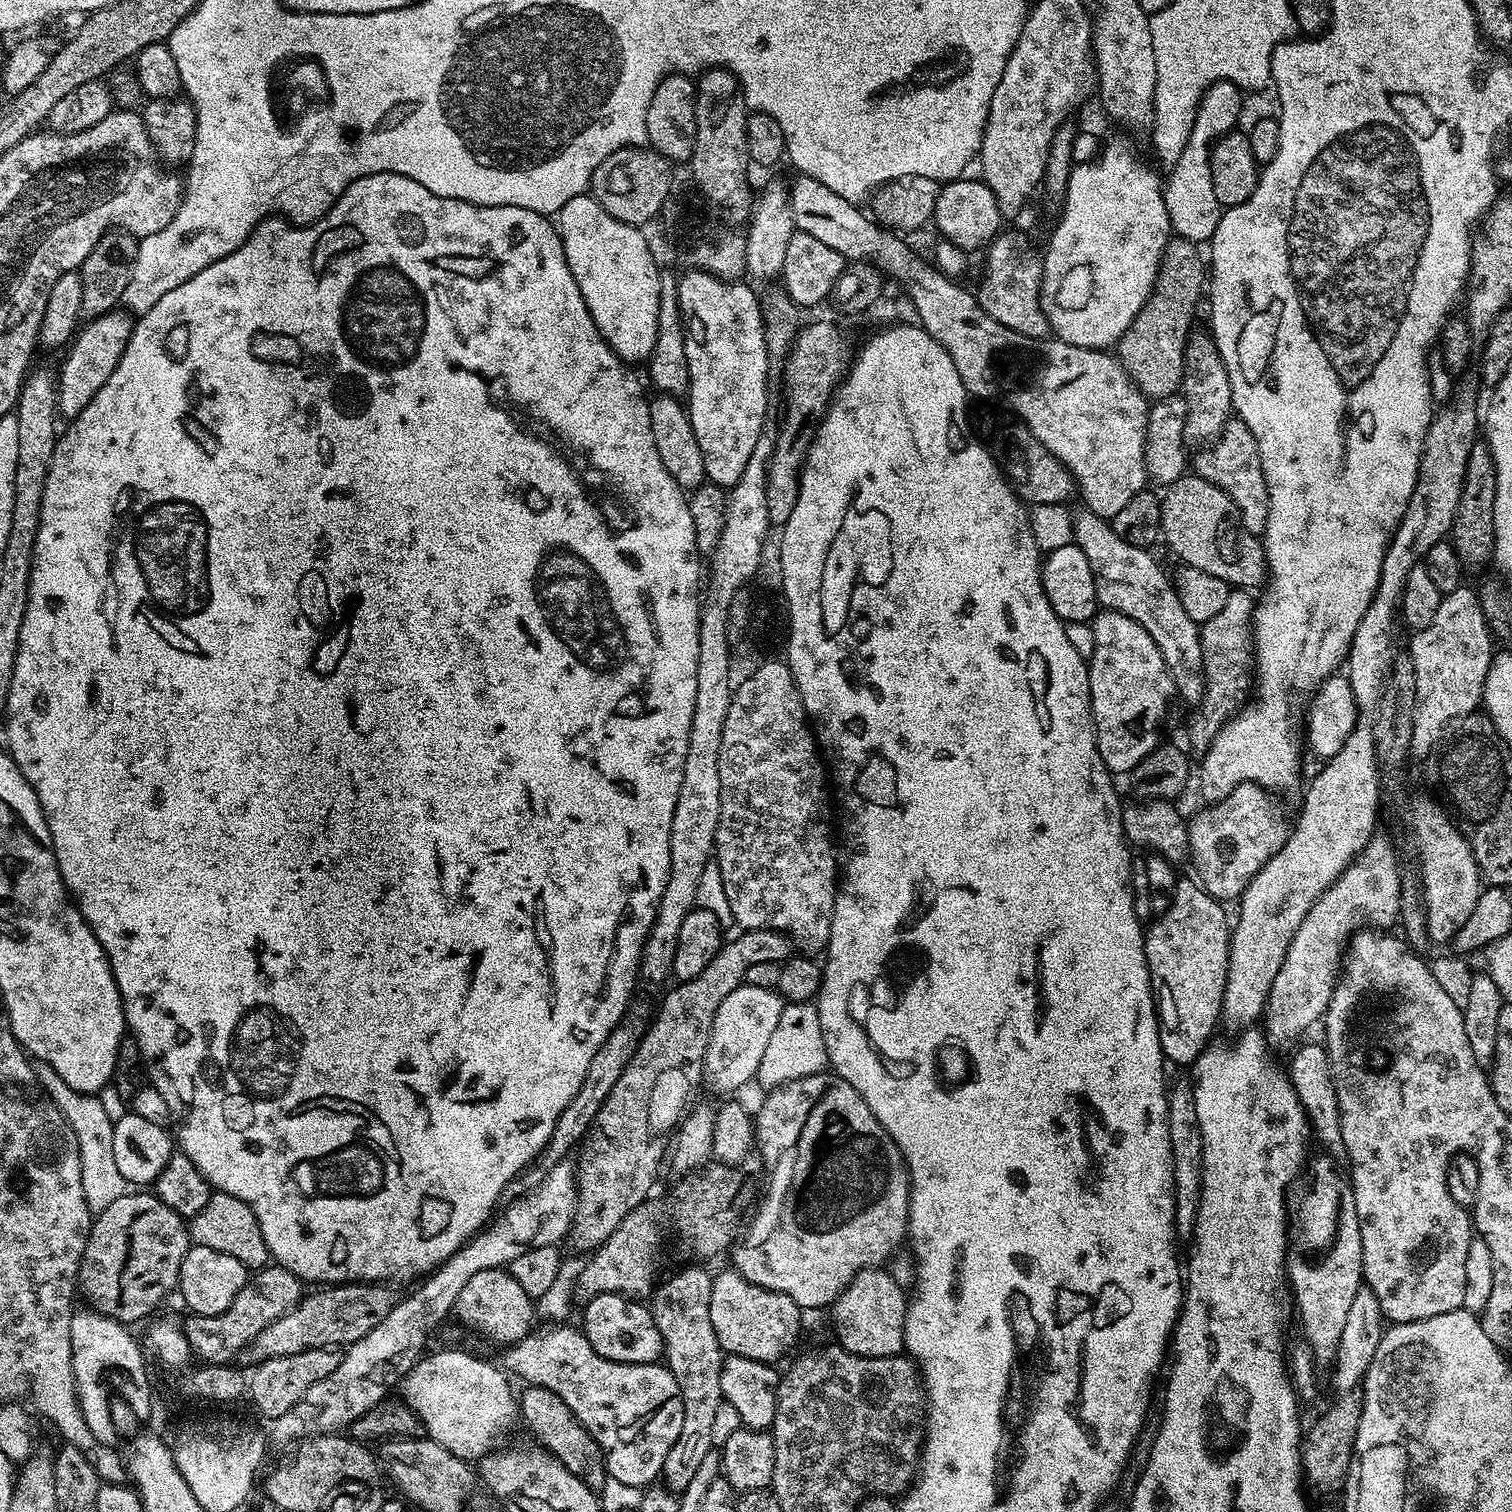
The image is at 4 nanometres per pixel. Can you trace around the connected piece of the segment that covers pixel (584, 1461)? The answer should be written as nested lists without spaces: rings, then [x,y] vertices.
[[[535,1386],[525,1389],[525,1392],[521,1391],[518,1396],[518,1416],[522,1422],[524,1419],[525,1426],[536,1435],[535,1443],[548,1455],[564,1464],[566,1470],[578,1476],[593,1491],[600,1491],[608,1477],[600,1447],[574,1418],[570,1406],[566,1406],[566,1402],[562,1402],[556,1392]]]

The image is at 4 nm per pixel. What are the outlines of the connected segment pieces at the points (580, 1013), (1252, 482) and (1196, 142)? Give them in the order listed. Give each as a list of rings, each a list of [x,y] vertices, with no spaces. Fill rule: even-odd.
[[[383,172],[383,173],[382,173],[382,174],[370,174],[370,175],[369,175],[369,176],[363,176],[363,177],[362,177],[362,178],[358,178],[358,179],[357,179],[357,180],[356,180],[356,181],[355,181],[355,182],[354,182],[354,183],[352,183],[352,185],[350,185],[350,186],[349,186],[349,187],[348,187],[348,188],[347,188],[347,190],[346,190],[346,191],[344,191],[344,192],[343,192],[343,194],[341,194],[341,196],[340,196],[340,197],[339,197],[339,198],[338,198],[338,199],[337,199],[337,200],[336,200],[336,205],[334,205],[334,206],[333,206],[333,208],[332,208],[332,209],[331,209],[331,210],[329,210],[329,212],[327,212],[327,213],[326,213],[326,214],[325,214],[325,215],[324,215],[324,217],[323,217],[323,218],[321,218],[321,219],[320,219],[320,220],[316,220],[316,221],[314,221],[314,223],[313,223],[313,224],[306,224],[306,225],[303,225],[303,226],[290,226],[290,225],[289,225],[289,223],[288,223],[288,221],[287,221],[287,220],[285,220],[285,219],[283,219],[283,218],[269,218],[269,219],[267,219],[267,220],[264,220],[264,221],[263,221],[263,222],[261,222],[261,223],[260,223],[260,224],[259,224],[259,225],[258,225],[258,227],[256,227],[256,228],[255,228],[255,229],[254,229],[254,231],[252,231],[252,232],[251,232],[251,234],[250,234],[250,235],[248,235],[248,240],[247,240],[247,241],[246,241],[246,242],[245,242],[245,243],[244,243],[244,244],[243,244],[243,245],[242,245],[242,247],[241,247],[241,248],[239,248],[239,249],[238,249],[238,250],[234,250],[234,254],[230,254],[230,255],[229,255],[229,256],[227,256],[227,257],[226,257],[226,258],[222,258],[222,259],[221,259],[221,260],[219,260],[219,261],[218,261],[218,262],[214,262],[214,263],[213,263],[213,264],[211,264],[211,265],[210,265],[210,266],[206,266],[206,270],[198,270],[198,274],[194,274],[194,278],[190,278],[190,279],[189,279],[189,280],[187,280],[187,281],[186,281],[186,282],[182,282],[182,286],[174,286],[174,290],[170,290],[170,294],[162,294],[162,298],[158,298],[158,302],[154,302],[154,306],[150,306],[150,310],[149,310],[149,311],[148,311],[148,312],[145,312],[145,313],[143,313],[143,315],[141,315],[141,316],[140,316],[140,317],[139,317],[139,319],[137,319],[137,320],[136,320],[136,321],[135,321],[135,323],[133,323],[133,326],[132,326],[132,333],[131,333],[131,334],[130,334],[130,342],[129,342],[129,343],[128,343],[128,345],[127,345],[127,346],[126,346],[126,350],[125,350],[125,351],[124,351],[124,353],[123,353],[123,354],[122,354],[122,358],[121,358],[121,359],[120,359],[120,361],[119,361],[119,362],[118,362],[118,366],[114,366],[114,374],[110,374],[110,378],[106,378],[106,386],[102,386],[102,390],[98,390],[98,394],[94,394],[94,398],[90,398],[90,406],[86,406],[86,410],[82,410],[82,414],[78,414],[78,415],[77,415],[77,416],[76,416],[76,417],[75,417],[75,418],[74,418],[74,419],[73,419],[73,420],[72,420],[72,421],[71,421],[71,422],[70,422],[70,423],[69,423],[69,424],[68,424],[68,425],[67,425],[67,427],[68,427],[68,429],[66,429],[66,430],[65,430],[65,432],[64,432],[64,429],[63,429],[63,431],[61,431],[61,432],[60,432],[60,433],[59,433],[59,436],[58,436],[58,439],[57,439],[57,442],[56,442],[56,445],[55,445],[55,446],[54,446],[54,454],[53,454],[53,455],[52,455],[52,457],[51,457],[51,458],[50,458],[50,470],[49,470],[49,471],[48,471],[48,473],[47,473],[47,474],[46,474],[46,490],[45,490],[45,491],[44,491],[44,493],[43,493],[43,494],[42,494],[42,514],[41,514],[41,515],[40,515],[40,521],[39,521],[39,522],[38,522],[38,538],[37,538],[37,539],[36,539],[36,541],[35,541],[35,542],[34,542],[34,550],[33,550],[33,551],[32,551],[32,569],[31,569],[31,570],[30,570],[30,590],[29,590],[29,591],[28,591],[28,601],[27,601],[27,602],[26,602],[26,614],[25,614],[25,615],[24,615],[24,617],[23,617],[23,618],[22,618],[22,630],[21,630],[21,631],[20,631],[20,633],[19,633],[19,634],[18,634],[18,654],[17,654],[17,655],[16,655],[16,661],[15,661],[15,662],[14,662],[14,674],[13,674],[13,675],[12,675],[12,677],[11,677],[11,678],[10,678],[10,694],[9,694],[9,695],[8,695],[8,706],[7,706],[7,709],[6,709],[6,715],[8,715],[8,721],[6,721],[6,722],[5,722],[5,724],[4,724],[4,728],[5,728],[5,730],[6,730],[6,731],[8,731],[8,745],[6,745],[6,751],[7,751],[7,753],[8,753],[8,755],[9,755],[9,756],[11,756],[11,757],[12,757],[12,761],[13,761],[13,762],[14,762],[14,763],[15,763],[15,764],[16,764],[16,765],[17,765],[17,766],[18,766],[18,770],[22,770],[22,774],[23,774],[23,775],[24,775],[24,777],[25,777],[25,778],[26,778],[26,782],[30,782],[30,786],[31,786],[31,787],[32,787],[32,789],[33,789],[33,790],[34,790],[34,791],[36,791],[36,793],[37,793],[37,794],[38,794],[38,802],[39,802],[39,803],[40,803],[40,805],[41,805],[41,806],[42,806],[42,810],[43,810],[43,811],[44,811],[44,817],[45,817],[45,818],[46,818],[46,822],[47,822],[47,823],[48,823],[48,829],[49,829],[49,830],[50,830],[50,838],[51,838],[51,839],[52,839],[52,849],[53,849],[53,850],[54,850],[54,851],[55,851],[55,852],[56,852],[56,861],[57,861],[57,862],[58,862],[58,870],[59,870],[59,871],[60,871],[60,873],[61,873],[61,874],[62,874],[62,878],[63,878],[63,879],[64,879],[64,884],[65,884],[65,885],[66,885],[66,886],[67,886],[67,888],[68,888],[68,891],[69,891],[69,893],[70,893],[70,895],[71,895],[71,897],[72,897],[72,899],[73,899],[73,901],[74,901],[74,903],[75,903],[75,905],[76,905],[76,907],[77,907],[77,908],[79,908],[79,910],[80,910],[80,912],[81,912],[81,913],[82,913],[82,915],[84,915],[84,920],[85,920],[85,921],[86,921],[86,922],[87,922],[87,924],[88,924],[88,925],[89,925],[89,926],[90,926],[90,930],[91,930],[91,931],[92,931],[92,933],[94,933],[94,934],[95,934],[95,936],[96,936],[96,937],[97,937],[97,938],[98,938],[98,942],[99,942],[99,943],[100,943],[100,945],[101,945],[101,946],[102,946],[102,950],[103,950],[103,951],[104,951],[104,953],[105,953],[105,954],[107,954],[107,956],[108,956],[108,961],[109,961],[109,962],[110,962],[110,966],[111,966],[111,967],[112,967],[112,973],[113,973],[113,974],[114,974],[114,982],[115,982],[115,983],[116,983],[116,985],[117,985],[117,986],[118,986],[118,994],[119,994],[119,995],[120,995],[120,1001],[121,1001],[121,1002],[122,1002],[122,1006],[123,1006],[123,1007],[124,1007],[124,1023],[125,1023],[125,1025],[126,1025],[126,1028],[127,1028],[127,1031],[128,1031],[128,1032],[129,1032],[129,1033],[130,1033],[130,1034],[131,1034],[131,1036],[132,1036],[132,1037],[133,1037],[133,1038],[135,1038],[135,1040],[136,1040],[136,1041],[137,1041],[137,1042],[138,1042],[138,1046],[139,1046],[139,1047],[140,1047],[140,1053],[141,1053],[141,1054],[142,1054],[142,1058],[143,1058],[143,1059],[144,1059],[144,1067],[145,1067],[145,1069],[146,1069],[146,1072],[147,1072],[147,1075],[148,1075],[148,1076],[149,1076],[149,1077],[151,1077],[151,1080],[150,1080],[150,1084],[151,1084],[151,1087],[153,1087],[153,1088],[156,1088],[156,1089],[157,1089],[157,1090],[158,1090],[158,1094],[162,1094],[162,1098],[166,1098],[166,1106],[170,1106],[170,1114],[171,1114],[171,1115],[172,1115],[172,1118],[171,1118],[171,1123],[172,1123],[172,1124],[173,1124],[173,1125],[175,1125],[175,1124],[176,1124],[176,1132],[175,1132],[175,1128],[174,1128],[174,1140],[175,1140],[175,1143],[176,1143],[176,1144],[177,1144],[177,1145],[178,1145],[178,1148],[179,1148],[179,1151],[182,1151],[182,1152],[184,1152],[184,1153],[185,1153],[185,1154],[186,1154],[186,1158],[190,1158],[190,1162],[194,1162],[194,1166],[198,1166],[198,1170],[199,1170],[199,1171],[200,1171],[200,1172],[201,1172],[201,1173],[202,1173],[202,1174],[203,1174],[203,1175],[204,1175],[204,1176],[205,1176],[205,1178],[207,1178],[207,1179],[208,1179],[208,1183],[209,1183],[209,1184],[211,1184],[211,1185],[212,1185],[212,1187],[213,1187],[213,1189],[215,1189],[215,1191],[218,1191],[218,1192],[225,1192],[225,1193],[226,1193],[226,1194],[234,1194],[234,1198],[242,1198],[242,1202],[246,1202],[246,1203],[247,1203],[247,1204],[248,1204],[248,1205],[249,1205],[249,1206],[250,1206],[250,1210],[254,1210],[254,1218],[258,1218],[258,1226],[259,1226],[259,1227],[260,1227],[260,1229],[261,1229],[261,1230],[262,1230],[262,1238],[266,1238],[266,1246],[267,1246],[267,1247],[268,1247],[268,1254],[269,1254],[269,1257],[271,1257],[271,1259],[272,1259],[272,1260],[273,1260],[273,1261],[275,1261],[275,1263],[276,1263],[276,1264],[277,1264],[277,1265],[279,1265],[279,1267],[281,1267],[281,1268],[285,1268],[285,1269],[286,1269],[286,1270],[290,1270],[290,1274],[294,1274],[294,1275],[295,1275],[295,1276],[296,1276],[296,1277],[298,1277],[298,1279],[300,1279],[300,1281],[302,1281],[302,1282],[307,1282],[307,1283],[308,1283],[308,1284],[309,1284],[309,1285],[311,1285],[311,1284],[310,1284],[310,1283],[312,1283],[312,1284],[316,1284],[316,1283],[318,1283],[318,1282],[319,1282],[319,1280],[321,1280],[321,1282],[322,1282],[322,1283],[321,1283],[321,1285],[324,1285],[324,1286],[335,1286],[335,1285],[338,1285],[338,1284],[347,1284],[347,1283],[349,1283],[349,1280],[350,1280],[350,1278],[351,1278],[351,1279],[352,1279],[352,1280],[353,1280],[353,1281],[356,1281],[356,1282],[396,1282],[396,1281],[392,1281],[392,1280],[408,1280],[408,1279],[410,1279],[410,1278],[411,1278],[411,1276],[416,1276],[416,1275],[418,1275],[418,1274],[419,1274],[419,1272],[422,1272],[422,1273],[421,1273],[421,1274],[424,1274],[424,1273],[427,1273],[427,1272],[428,1272],[428,1271],[429,1271],[429,1270],[432,1270],[432,1269],[435,1269],[435,1268],[436,1268],[436,1267],[437,1267],[437,1266],[439,1266],[439,1265],[440,1265],[440,1264],[441,1264],[441,1263],[443,1263],[443,1261],[444,1261],[444,1260],[446,1260],[446,1259],[448,1259],[448,1258],[450,1258],[450,1256],[451,1256],[451,1255],[454,1255],[454,1253],[456,1253],[456,1251],[458,1251],[458,1250],[459,1250],[459,1248],[460,1248],[460,1247],[461,1247],[461,1245],[464,1245],[464,1244],[467,1244],[467,1243],[468,1243],[468,1241],[469,1241],[469,1240],[471,1240],[471,1239],[472,1239],[472,1237],[473,1237],[473,1236],[475,1236],[475,1235],[476,1235],[476,1234],[477,1234],[477,1233],[478,1233],[478,1232],[480,1232],[480,1231],[481,1231],[481,1229],[483,1229],[483,1228],[484,1228],[484,1227],[485,1227],[485,1225],[487,1225],[487,1224],[488,1224],[488,1223],[489,1223],[489,1221],[491,1221],[491,1220],[492,1220],[492,1219],[493,1219],[493,1216],[494,1216],[494,1212],[493,1212],[493,1214],[492,1214],[492,1207],[494,1207],[494,1206],[495,1206],[495,1204],[496,1204],[496,1199],[497,1199],[497,1200],[498,1200],[498,1201],[499,1201],[499,1200],[500,1200],[500,1199],[501,1199],[501,1197],[503,1197],[503,1195],[504,1195],[504,1187],[506,1187],[506,1185],[508,1185],[508,1184],[509,1184],[509,1182],[510,1182],[510,1181],[511,1181],[511,1180],[513,1180],[513,1179],[514,1179],[514,1178],[515,1178],[515,1176],[518,1176],[518,1175],[520,1175],[520,1173],[521,1173],[521,1172],[523,1172],[523,1171],[524,1171],[524,1169],[525,1169],[525,1168],[527,1168],[527,1167],[528,1167],[528,1165],[529,1165],[529,1164],[531,1164],[531,1163],[533,1163],[533,1161],[535,1161],[535,1160],[536,1160],[536,1159],[537,1159],[537,1157],[539,1157],[539,1155],[540,1155],[540,1152],[541,1152],[541,1151],[542,1151],[542,1150],[543,1150],[543,1149],[544,1149],[544,1147],[545,1147],[545,1146],[546,1146],[546,1142],[548,1142],[548,1141],[549,1141],[549,1140],[550,1140],[550,1134],[552,1134],[552,1133],[553,1133],[553,1132],[554,1132],[554,1122],[558,1122],[558,1118],[559,1118],[559,1117],[560,1117],[560,1115],[561,1115],[561,1114],[562,1114],[562,1110],[566,1110],[566,1106],[570,1106],[570,1098],[574,1098],[574,1094],[578,1094],[578,1086],[582,1086],[582,1078],[586,1078],[586,1070],[587,1070],[587,1069],[588,1069],[588,1067],[589,1067],[589,1066],[590,1066],[590,1058],[594,1058],[594,1054],[598,1054],[598,1046],[602,1046],[602,1042],[606,1042],[606,1038],[607,1038],[607,1037],[608,1037],[608,1033],[610,1033],[610,1032],[612,1032],[612,1031],[614,1031],[614,1030],[615,1030],[615,1028],[616,1028],[616,1025],[617,1025],[617,1024],[619,1024],[619,1023],[621,1023],[621,1021],[623,1021],[623,1020],[624,1020],[624,1019],[625,1019],[625,1016],[626,1016],[626,1013],[627,1013],[627,1012],[628,1012],[628,1011],[629,1011],[629,1009],[628,1009],[628,1010],[627,1010],[627,1008],[628,1008],[628,999],[630,999],[630,998],[631,998],[631,996],[632,996],[632,987],[634,987],[634,986],[635,986],[635,984],[638,984],[638,965],[639,965],[639,963],[640,963],[640,952],[641,952],[641,951],[642,951],[642,950],[643,950],[643,949],[644,949],[644,940],[645,940],[645,939],[646,939],[646,938],[647,938],[647,937],[648,937],[648,932],[649,932],[649,931],[650,931],[650,930],[651,930],[651,928],[652,928],[652,923],[653,923],[653,922],[654,922],[654,918],[655,918],[655,917],[656,917],[656,906],[657,906],[657,904],[659,904],[659,903],[660,903],[660,899],[661,899],[661,898],[662,898],[662,890],[666,890],[666,882],[667,882],[667,881],[668,881],[668,875],[669,875],[669,874],[670,874],[670,834],[671,834],[671,833],[672,833],[672,823],[673,823],[673,822],[674,822],[674,806],[675,806],[675,805],[676,805],[676,803],[677,803],[677,802],[678,802],[678,790],[682,790],[682,766],[683,766],[683,765],[684,765],[684,763],[685,763],[685,762],[686,762],[686,746],[687,746],[687,745],[688,745],[688,743],[689,743],[689,742],[690,742],[690,722],[694,722],[694,694],[698,694],[698,638],[699,638],[699,637],[700,637],[700,605],[701,605],[701,603],[702,603],[702,568],[701,568],[701,572],[700,572],[700,560],[702,560],[702,556],[701,556],[701,553],[699,553],[699,552],[697,552],[697,550],[696,550],[696,539],[695,539],[695,538],[694,538],[694,518],[693,518],[693,517],[692,517],[692,515],[691,515],[691,514],[690,514],[690,506],[689,506],[689,505],[688,505],[688,501],[689,501],[689,497],[688,497],[688,496],[687,496],[687,495],[686,495],[686,492],[685,492],[685,489],[683,489],[683,488],[680,488],[680,487],[679,487],[679,486],[678,486],[678,482],[674,482],[674,478],[670,478],[670,470],[666,470],[666,466],[662,466],[662,458],[658,458],[658,446],[657,446],[657,445],[656,445],[656,443],[655,443],[655,442],[654,442],[654,430],[653,430],[653,429],[652,429],[652,427],[651,427],[651,426],[650,426],[650,410],[649,410],[649,409],[648,409],[648,406],[649,406],[649,403],[650,403],[650,400],[649,400],[649,397],[648,397],[648,396],[647,396],[647,395],[646,395],[646,396],[645,396],[645,397],[644,397],[644,388],[643,388],[643,386],[642,386],[642,385],[640,385],[640,380],[639,380],[639,378],[638,378],[638,377],[636,377],[636,376],[635,376],[635,374],[634,374],[634,373],[632,373],[632,372],[631,372],[631,370],[630,370],[630,369],[628,369],[628,368],[631,368],[631,367],[629,367],[629,365],[628,365],[628,364],[627,364],[627,363],[625,363],[625,361],[623,361],[623,360],[621,360],[621,359],[620,359],[620,356],[619,356],[619,355],[618,355],[618,354],[614,354],[614,350],[613,350],[613,349],[612,349],[612,347],[610,347],[610,345],[609,345],[609,344],[607,344],[607,343],[606,343],[606,342],[605,342],[605,340],[604,340],[604,339],[603,339],[603,338],[602,338],[602,334],[601,334],[601,333],[600,333],[600,331],[599,331],[599,330],[598,330],[598,326],[594,326],[594,318],[590,318],[590,310],[586,310],[586,302],[585,302],[585,301],[584,301],[584,299],[583,299],[583,298],[582,298],[582,294],[581,294],[581,293],[580,293],[580,291],[579,291],[579,290],[578,290],[578,282],[574,282],[574,274],[570,274],[570,266],[569,266],[569,265],[568,265],[568,263],[567,263],[567,262],[566,262],[566,254],[565,254],[565,253],[564,253],[564,247],[563,247],[563,246],[562,246],[562,242],[561,242],[561,241],[560,241],[560,234],[559,234],[559,231],[558,231],[558,228],[557,228],[557,225],[556,225],[556,224],[555,224],[555,223],[553,223],[553,221],[552,221],[552,220],[551,220],[551,219],[549,219],[549,217],[546,217],[546,216],[543,216],[543,215],[542,215],[542,214],[538,214],[538,213],[537,213],[537,212],[535,212],[535,211],[534,211],[534,210],[522,210],[522,206],[478,206],[478,205],[477,205],[477,204],[471,204],[471,203],[470,203],[470,202],[462,202],[462,201],[461,201],[461,200],[455,200],[455,199],[454,199],[454,198],[442,198],[442,197],[441,197],[441,196],[439,196],[439,195],[438,195],[438,194],[430,194],[430,190],[426,190],[426,186],[422,186],[422,182],[414,182],[414,178],[406,178],[406,177],[405,177],[405,176],[403,176],[403,175],[402,175],[402,174],[394,174],[394,173],[393,173],[393,172]],[[299,1164],[313,1164],[313,1166],[314,1166],[314,1167],[316,1167],[316,1173],[314,1173],[314,1174],[313,1174],[313,1176],[312,1176],[312,1180],[313,1180],[313,1182],[314,1182],[314,1183],[316,1183],[316,1184],[321,1184],[321,1188],[320,1188],[320,1192],[321,1192],[321,1196],[308,1196],[308,1197],[304,1197],[304,1196],[295,1196],[295,1194],[294,1194],[294,1193],[292,1193],[292,1192],[291,1192],[291,1190],[290,1190],[290,1189],[288,1189],[288,1188],[287,1188],[287,1186],[286,1186],[286,1185],[284,1185],[284,1183],[286,1183],[286,1182],[287,1182],[287,1180],[288,1180],[288,1175],[290,1175],[290,1174],[291,1174],[291,1172],[292,1172],[292,1171],[294,1171],[294,1170],[295,1170],[295,1168],[296,1168],[296,1167],[298,1167],[298,1166],[299,1166]]]
[[[1230,418],[1220,431],[1220,437],[1207,450],[1195,453],[1196,461],[1191,461],[1190,468],[1195,475],[1206,478],[1206,482],[1214,482],[1232,499],[1238,514],[1242,518],[1242,526],[1250,530],[1252,536],[1263,537],[1266,530],[1266,518],[1270,514],[1270,502],[1266,490],[1266,478],[1262,474],[1262,462],[1258,454],[1258,442],[1254,442],[1254,434],[1250,434],[1250,426],[1238,418]]]
[[[1219,80],[1204,91],[1186,147],[1182,150],[1181,157],[1165,175],[1164,205],[1173,233],[1179,239],[1195,244],[1211,241],[1214,230],[1217,229],[1218,222],[1223,216],[1224,208],[1215,197],[1213,179],[1210,176],[1209,154],[1216,140],[1235,129],[1237,125],[1235,122],[1242,110],[1242,96],[1243,91],[1228,80]]]

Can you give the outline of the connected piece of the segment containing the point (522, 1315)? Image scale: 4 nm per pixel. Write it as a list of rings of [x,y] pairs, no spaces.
[[[507,1267],[480,1270],[459,1294],[454,1316],[480,1336],[493,1340],[499,1346],[511,1346],[524,1339],[533,1329],[532,1320],[537,1319],[533,1297],[518,1286]]]

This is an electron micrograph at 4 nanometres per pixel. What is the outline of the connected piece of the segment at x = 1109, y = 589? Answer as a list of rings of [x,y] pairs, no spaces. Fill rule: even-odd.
[[[1081,507],[1072,517],[1072,538],[1086,554],[1096,583],[1096,602],[1101,609],[1126,614],[1134,618],[1162,650],[1162,658],[1172,675],[1176,696],[1192,706],[1199,705],[1204,696],[1204,663],[1198,625],[1186,614],[1176,593],[1176,585],[1162,569],[1149,549],[1130,546],[1114,534],[1105,517],[1095,516],[1090,509]]]

